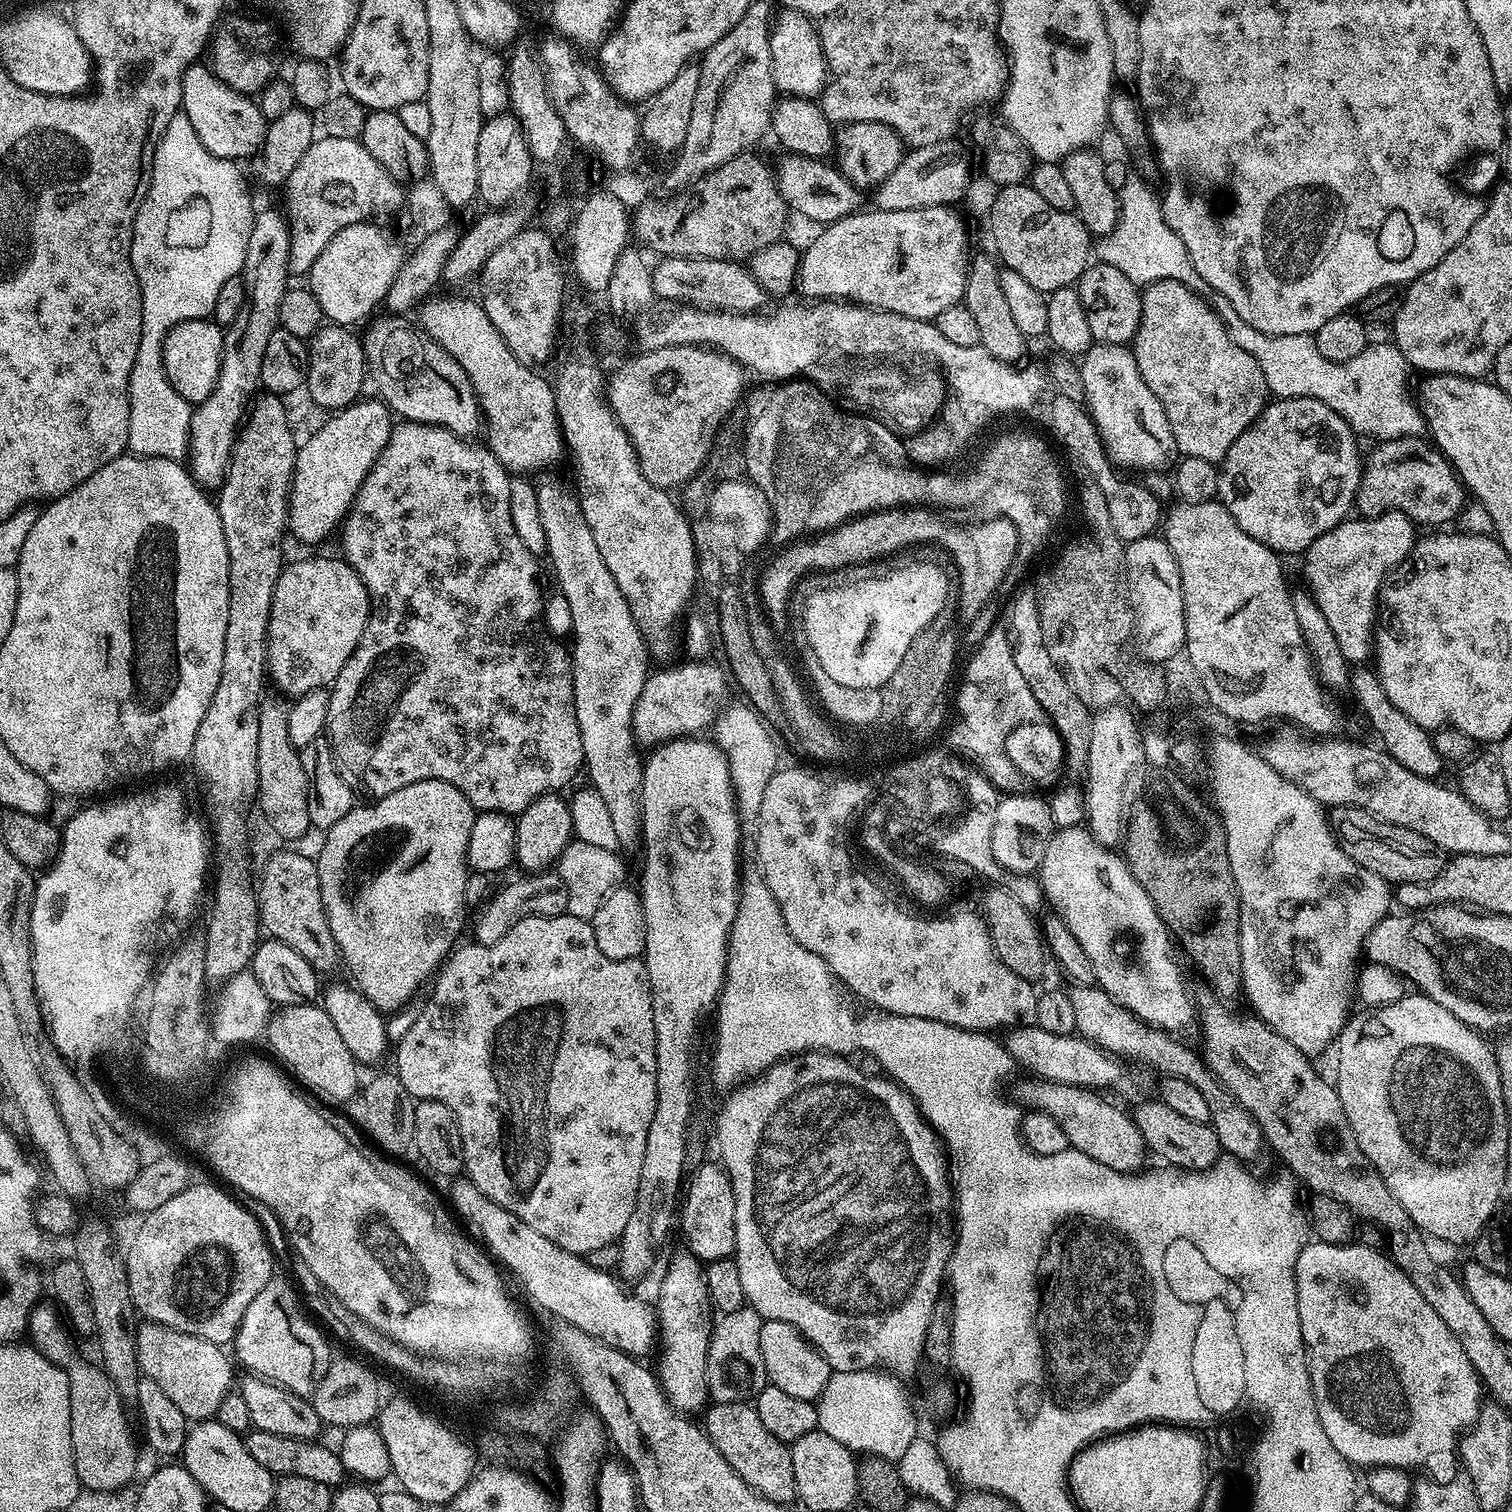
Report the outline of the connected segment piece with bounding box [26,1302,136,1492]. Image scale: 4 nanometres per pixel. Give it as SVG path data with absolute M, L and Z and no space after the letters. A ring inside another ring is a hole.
M37 1303L32 1309L26 1336L31 1347L62 1369L70 1382L70 1442L80 1483L92 1492L127 1489L136 1472L136 1446L128 1430L125 1405L103 1367L92 1365L76 1349L73 1333L59 1307L44 1303Z

